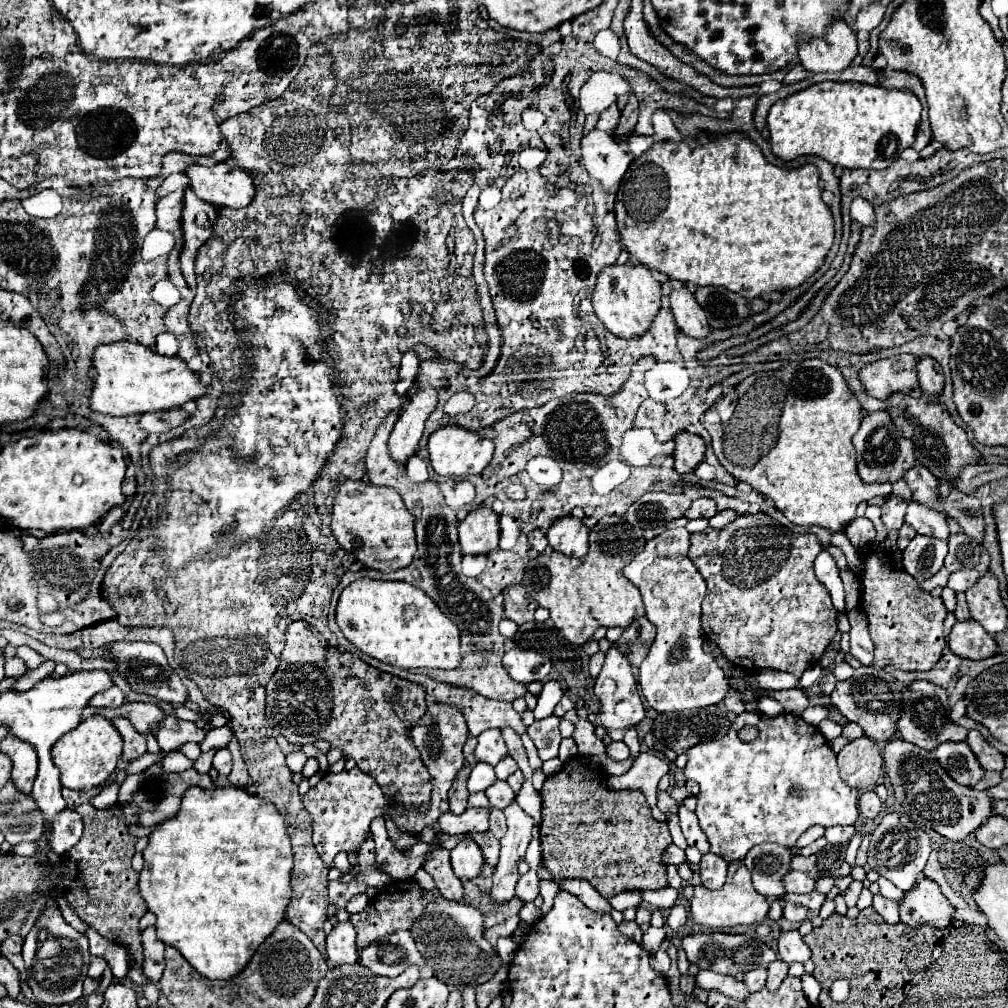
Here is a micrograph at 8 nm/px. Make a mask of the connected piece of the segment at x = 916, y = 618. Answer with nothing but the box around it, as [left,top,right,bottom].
[861,552,947,672]

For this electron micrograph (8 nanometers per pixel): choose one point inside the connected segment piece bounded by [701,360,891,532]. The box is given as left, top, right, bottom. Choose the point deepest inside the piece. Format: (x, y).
(809, 471)

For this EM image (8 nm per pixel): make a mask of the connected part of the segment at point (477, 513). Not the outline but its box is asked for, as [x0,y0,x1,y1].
[459,506,499,554]

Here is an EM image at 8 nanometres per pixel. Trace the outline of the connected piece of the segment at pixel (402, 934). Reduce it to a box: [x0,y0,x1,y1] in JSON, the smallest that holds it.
[359,930,425,976]

